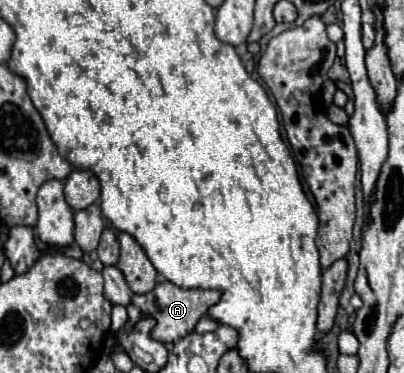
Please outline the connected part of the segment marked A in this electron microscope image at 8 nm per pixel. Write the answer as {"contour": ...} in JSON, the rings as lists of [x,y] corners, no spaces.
{"contour":[[[162,281],[152,291],[142,293],[142,295],[134,295],[132,303],[140,307],[142,315],[152,315],[158,321],[158,325],[152,331],[154,339],[158,339],[162,343],[174,343],[174,341],[178,341],[194,331],[196,323],[208,313],[208,309],[220,301],[220,295],[222,293],[218,289],[208,289],[208,291],[204,291],[204,289],[180,289],[170,281]]]}

